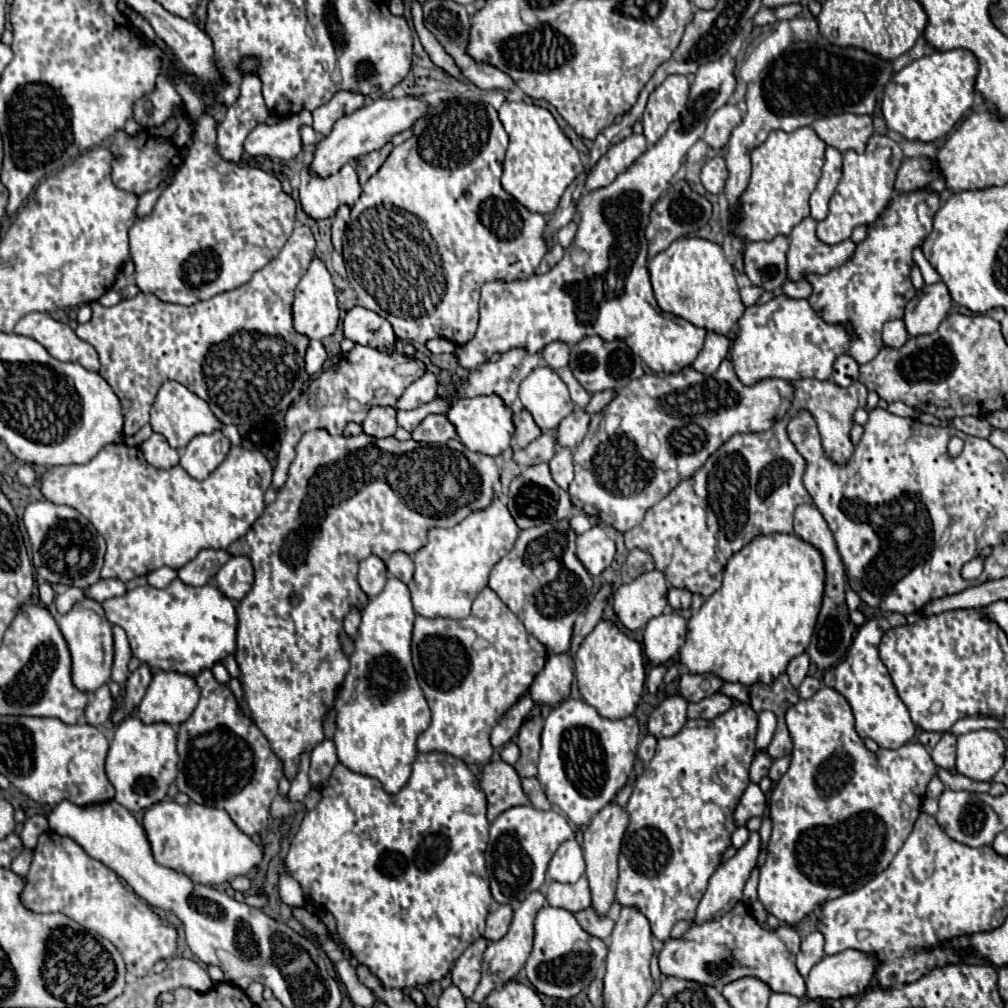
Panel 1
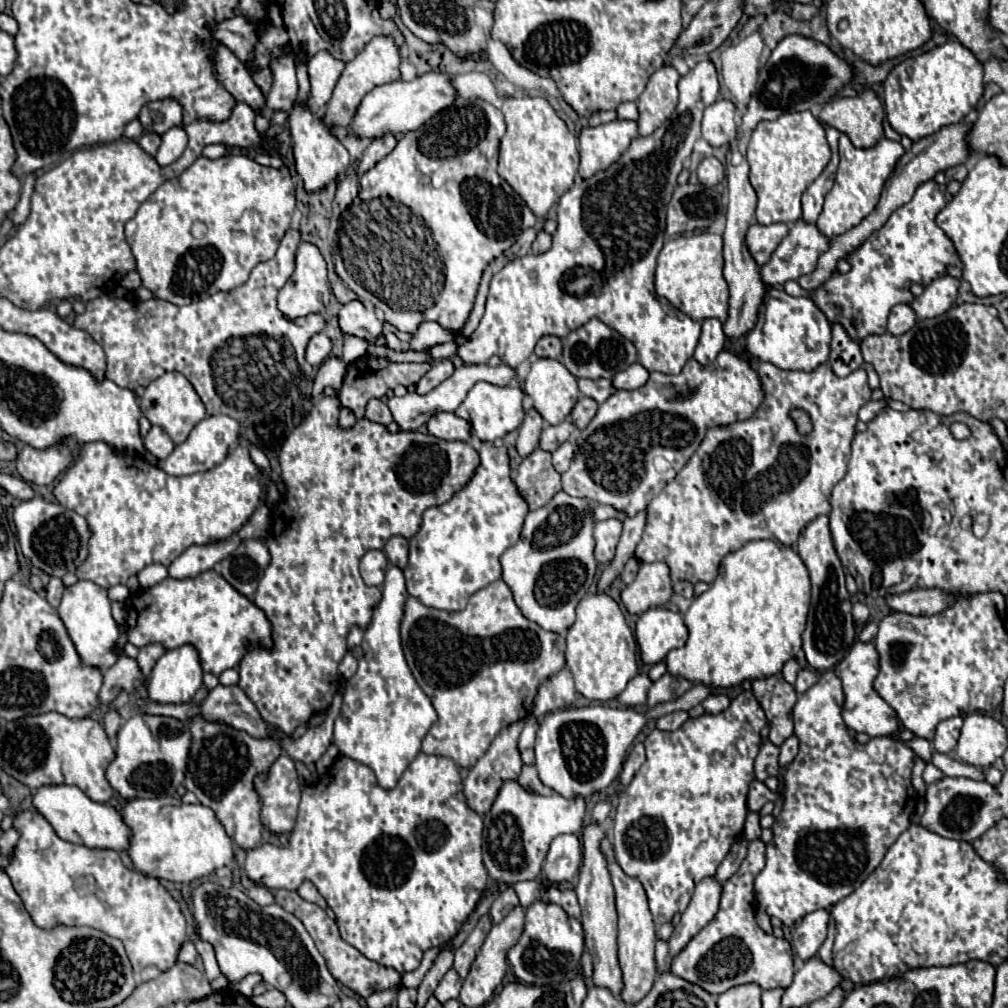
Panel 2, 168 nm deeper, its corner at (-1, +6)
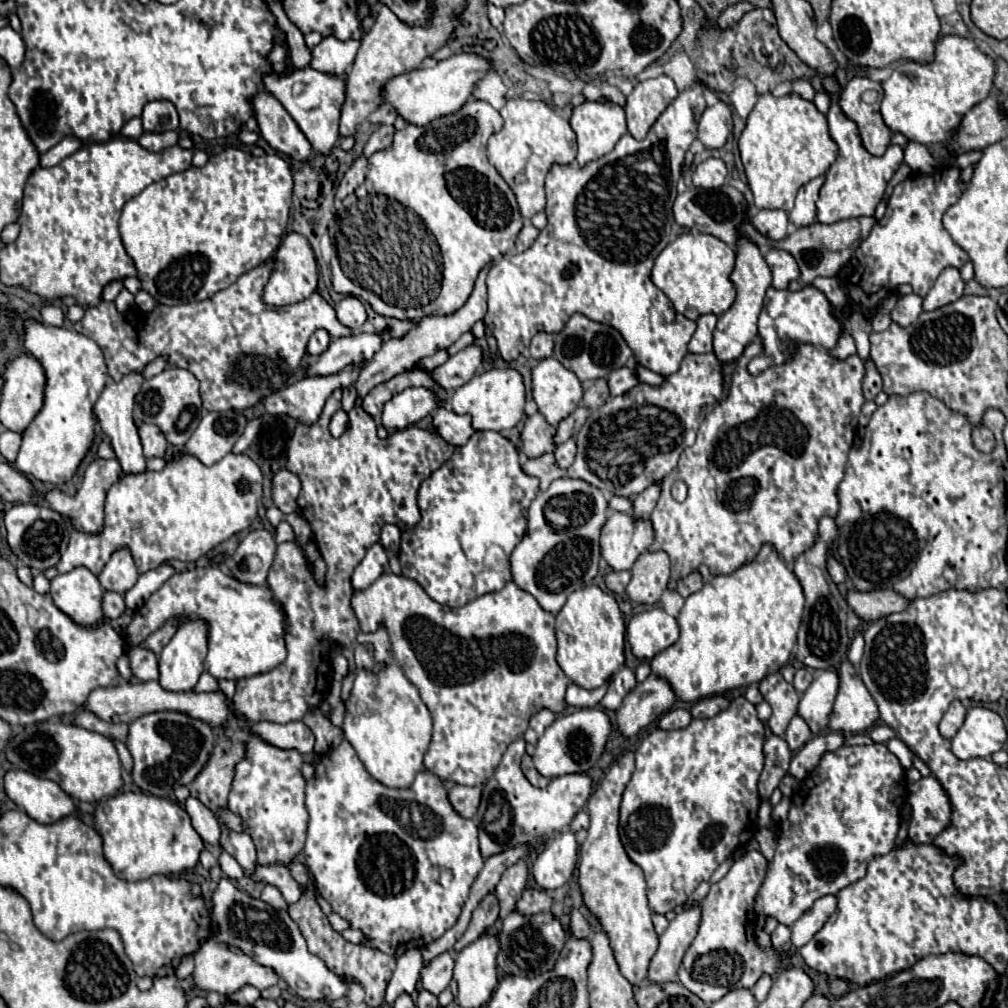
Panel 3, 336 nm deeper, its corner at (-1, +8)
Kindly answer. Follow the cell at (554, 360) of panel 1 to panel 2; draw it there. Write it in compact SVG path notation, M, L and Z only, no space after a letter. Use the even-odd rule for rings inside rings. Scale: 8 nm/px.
M542 337L536 343L534 353L538 357L550 357L550 359L560 359L562 357L562 343L558 337Z

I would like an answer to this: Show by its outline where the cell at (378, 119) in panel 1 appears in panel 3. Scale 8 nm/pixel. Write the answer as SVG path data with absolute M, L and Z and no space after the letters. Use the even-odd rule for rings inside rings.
M452 55L444 61L438 61L438 65L434 65L432 69L412 69L384 83L382 103L388 103L392 111L396 111L406 123L420 127L436 117L444 117L458 111L466 103L476 81L488 69L490 63L478 55Z

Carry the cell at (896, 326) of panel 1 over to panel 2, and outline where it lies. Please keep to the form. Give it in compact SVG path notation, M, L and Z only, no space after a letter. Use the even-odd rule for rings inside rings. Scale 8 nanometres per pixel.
M896 305L888 317L888 331L894 335L906 333L916 323L916 313L910 305Z

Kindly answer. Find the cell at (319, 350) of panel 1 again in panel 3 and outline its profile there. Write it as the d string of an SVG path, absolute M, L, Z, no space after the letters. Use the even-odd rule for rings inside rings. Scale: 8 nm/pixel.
M318 329L308 341L308 353L312 357L322 355L322 351L326 351L326 347L328 347L328 341L330 341L330 335L324 329Z

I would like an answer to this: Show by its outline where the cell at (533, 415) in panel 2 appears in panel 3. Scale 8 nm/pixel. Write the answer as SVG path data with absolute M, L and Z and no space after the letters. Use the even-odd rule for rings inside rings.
M540 413L530 415L520 433L522 451L526 453L526 457L540 457L544 453L554 451L554 445L552 445L554 433L556 433L556 427L552 427Z

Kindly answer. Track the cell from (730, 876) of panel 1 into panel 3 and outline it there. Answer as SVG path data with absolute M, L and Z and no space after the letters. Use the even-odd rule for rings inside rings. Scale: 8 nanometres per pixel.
M700 905L686 909L676 915L676 919L668 925L668 929L660 935L660 947L650 963L648 979L654 983L666 983L676 981L678 967L682 961L682 955L686 953L686 947L694 941L694 935L698 933L698 923L702 919Z

